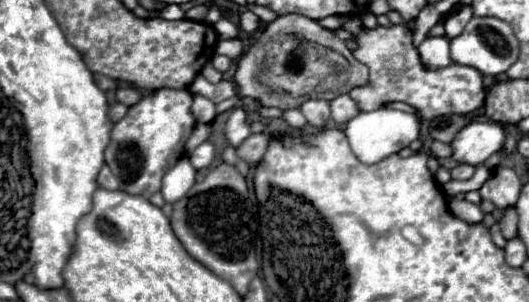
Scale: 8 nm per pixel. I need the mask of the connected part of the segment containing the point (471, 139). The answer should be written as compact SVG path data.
M483 121L469 123L453 139L453 159L459 163L479 165L485 163L493 153L501 151L505 143L505 131L499 123Z

